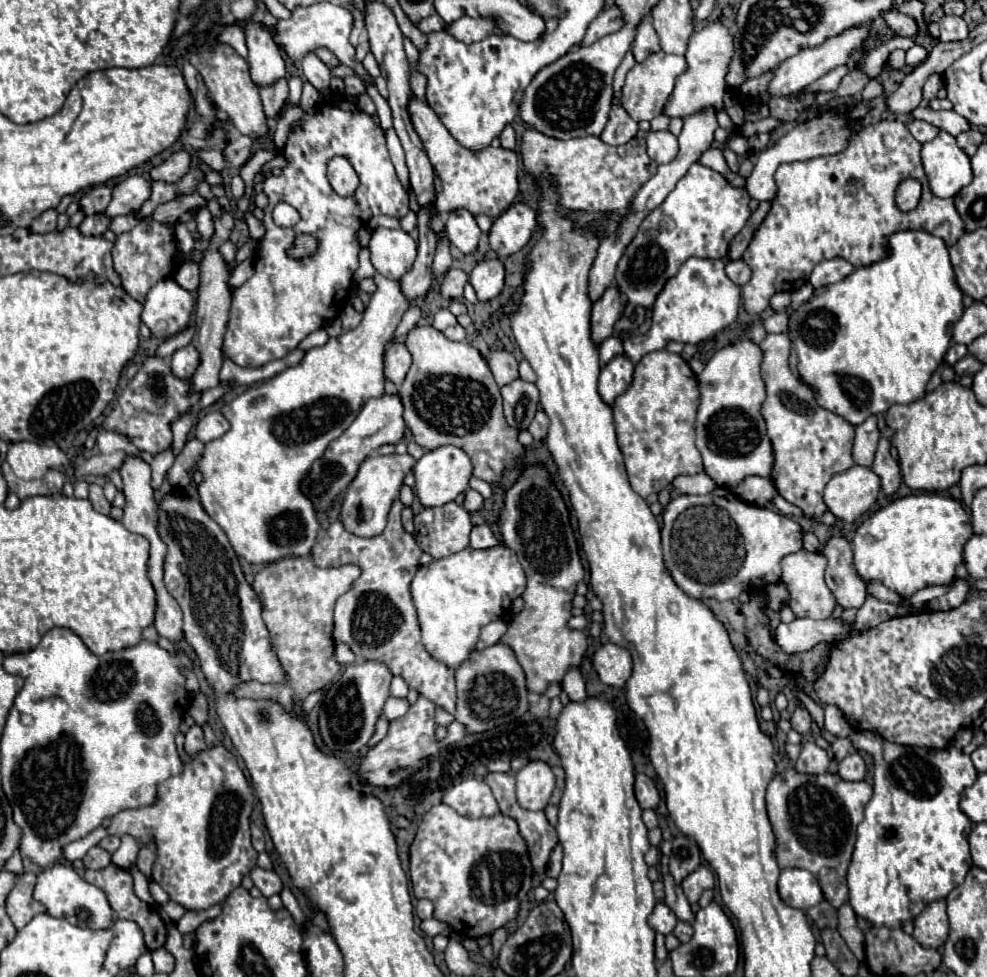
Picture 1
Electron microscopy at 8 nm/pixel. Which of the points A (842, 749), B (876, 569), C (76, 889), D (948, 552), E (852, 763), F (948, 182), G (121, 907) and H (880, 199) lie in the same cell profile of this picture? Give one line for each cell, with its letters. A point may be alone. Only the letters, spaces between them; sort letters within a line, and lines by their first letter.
A
B D
C
E
F
G
H

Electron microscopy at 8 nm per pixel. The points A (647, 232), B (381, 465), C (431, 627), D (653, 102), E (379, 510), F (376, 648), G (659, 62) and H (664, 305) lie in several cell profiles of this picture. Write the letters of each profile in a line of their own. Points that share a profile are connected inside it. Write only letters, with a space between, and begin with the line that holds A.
A
B E
C
D G
F
H

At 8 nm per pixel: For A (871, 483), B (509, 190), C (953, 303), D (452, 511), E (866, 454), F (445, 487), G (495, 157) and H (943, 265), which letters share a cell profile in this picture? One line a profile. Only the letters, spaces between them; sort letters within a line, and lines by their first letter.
A
B G
C H
D
E
F

